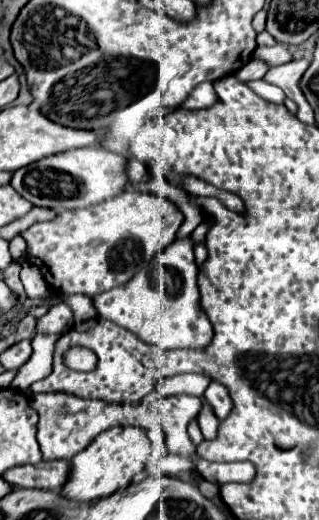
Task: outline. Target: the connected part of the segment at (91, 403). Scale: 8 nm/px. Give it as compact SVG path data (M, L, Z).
M35 394L31 406L39 412L37 440L41 446L43 460L71 460L75 454L85 450L103 430L113 426L151 426L151 410L145 404L107 404L103 400L81 400L71 394Z

